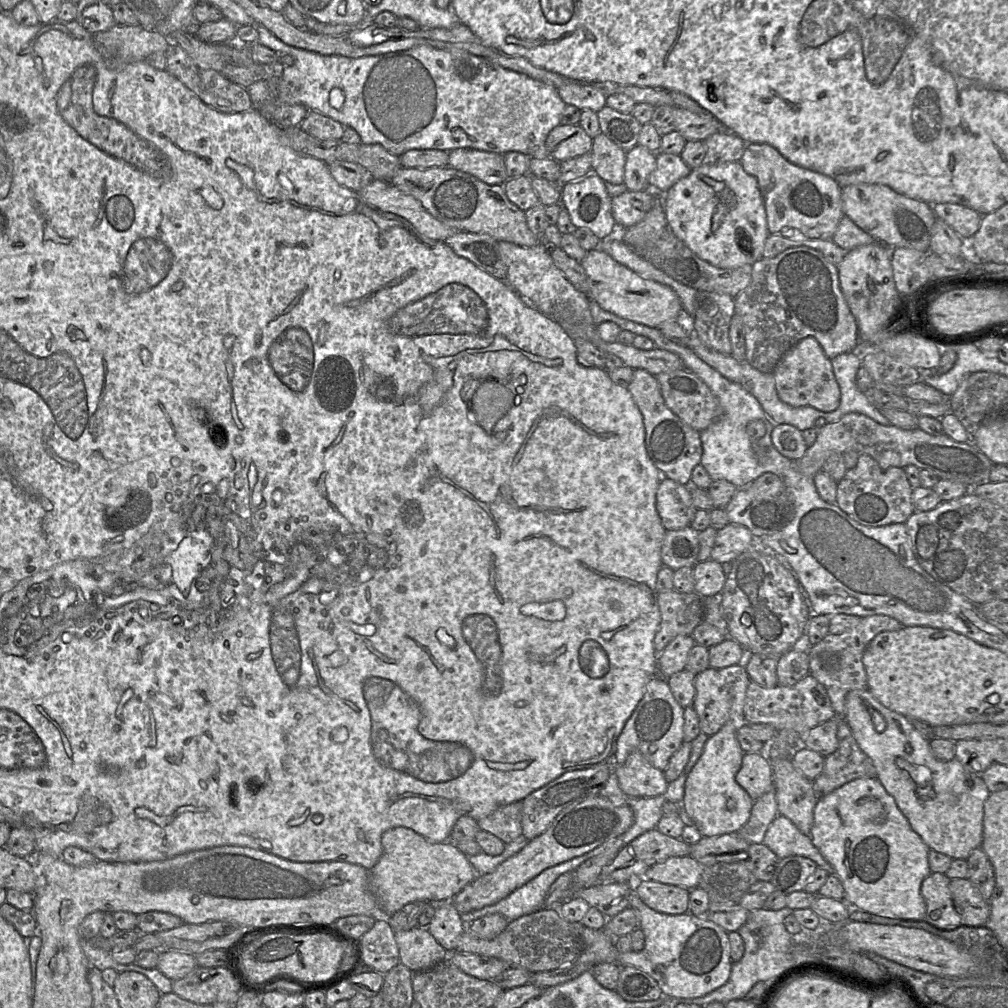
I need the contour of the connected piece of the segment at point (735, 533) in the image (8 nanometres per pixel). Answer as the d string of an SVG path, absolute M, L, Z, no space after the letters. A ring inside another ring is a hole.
M729 523L717 530L710 559L718 563L732 561L754 545L755 538L748 528L739 524Z

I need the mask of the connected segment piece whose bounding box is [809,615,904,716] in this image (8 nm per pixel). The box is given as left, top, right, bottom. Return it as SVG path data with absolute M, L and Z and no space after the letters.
M871 615L860 619L853 628L841 634L828 634L809 651L810 674L824 686L837 716L845 713L845 700L853 690L867 690L867 675L863 654L870 641L879 633L896 631L904 627L896 619L886 615Z

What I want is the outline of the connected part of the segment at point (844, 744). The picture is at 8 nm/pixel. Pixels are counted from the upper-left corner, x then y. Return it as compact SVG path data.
M841 717L837 737L837 750L825 757L822 772L813 781L814 790L819 797L852 780L876 777L871 759L861 750L850 727Z

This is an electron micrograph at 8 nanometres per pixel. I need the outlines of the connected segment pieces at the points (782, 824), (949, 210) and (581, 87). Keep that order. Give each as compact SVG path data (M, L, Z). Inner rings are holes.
M778 815L767 829L763 844L779 859L804 856L814 861L829 874L835 874L832 866L814 846L811 837L803 834L787 817Z
M956 203L931 205L937 218L945 221L966 242L970 241L981 225L982 215Z
M566 81L557 88L557 92L566 105L573 105L580 110L600 111L606 106L605 93L590 83Z

